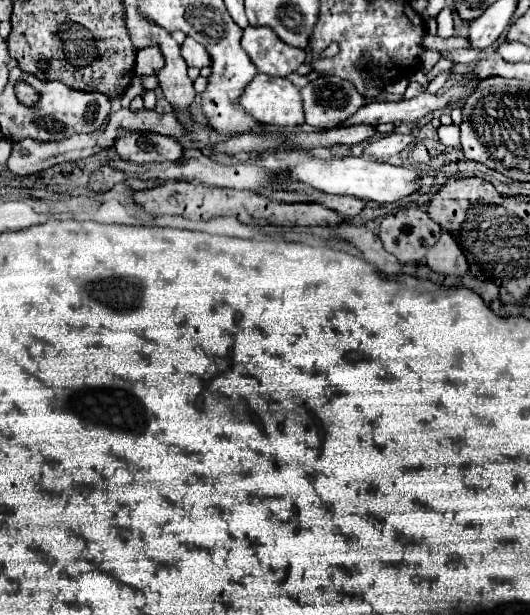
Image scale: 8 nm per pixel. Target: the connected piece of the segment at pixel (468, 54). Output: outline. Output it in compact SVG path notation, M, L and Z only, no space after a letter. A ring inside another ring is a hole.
M454 49L454 51L442 51L440 55L442 55L442 59L448 59L452 63L464 63L464 65L468 65L468 63L474 63L476 59L480 59L482 51L474 51L474 49Z

